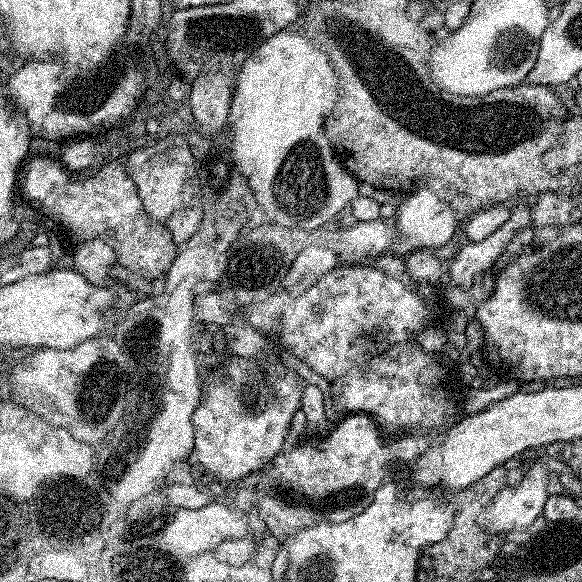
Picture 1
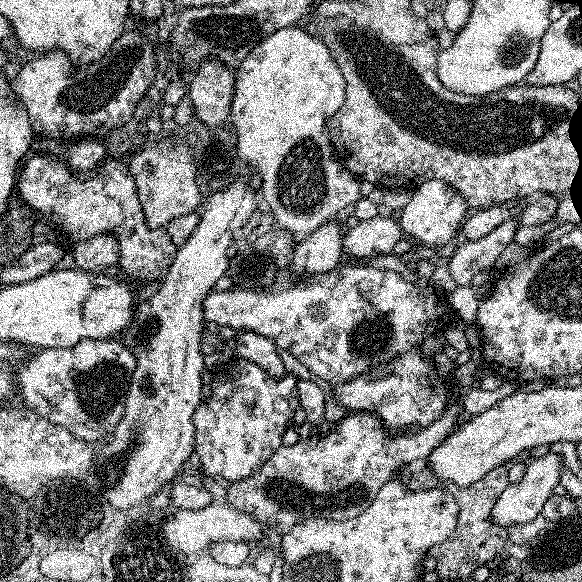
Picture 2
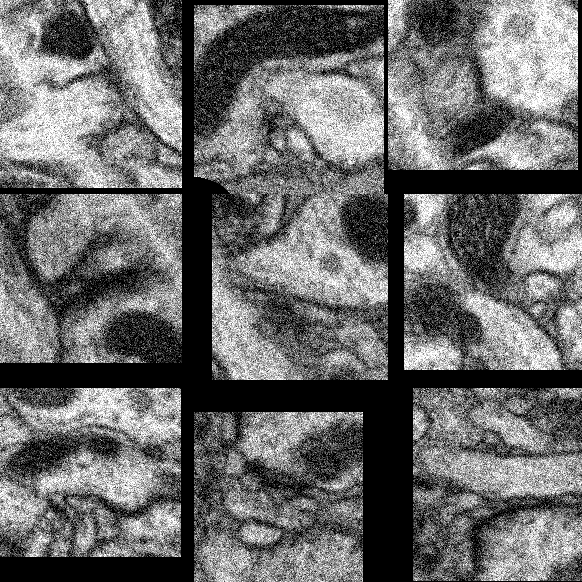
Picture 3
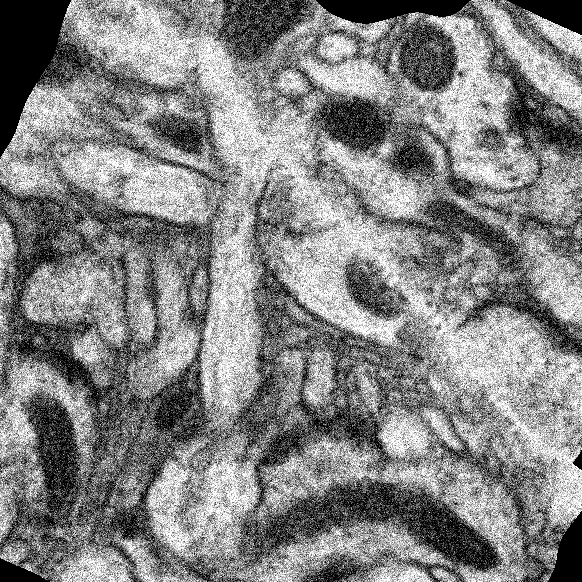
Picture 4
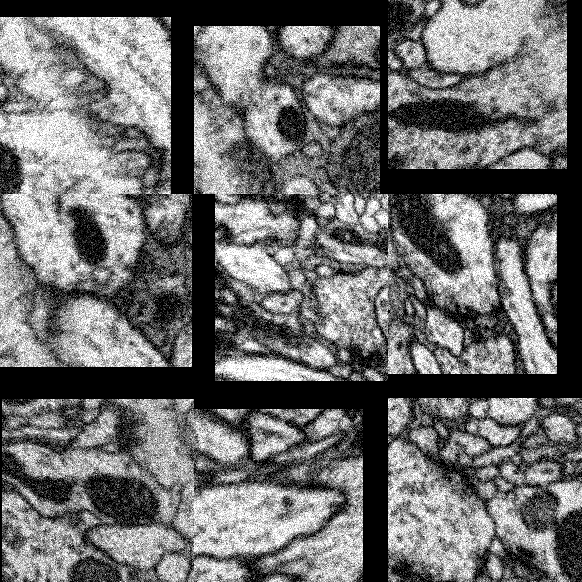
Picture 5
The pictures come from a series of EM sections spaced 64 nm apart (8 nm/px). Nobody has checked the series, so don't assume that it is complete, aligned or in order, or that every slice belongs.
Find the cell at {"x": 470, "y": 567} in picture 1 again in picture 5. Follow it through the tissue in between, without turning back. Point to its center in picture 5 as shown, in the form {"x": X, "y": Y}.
{"x": 346, "y": 305}

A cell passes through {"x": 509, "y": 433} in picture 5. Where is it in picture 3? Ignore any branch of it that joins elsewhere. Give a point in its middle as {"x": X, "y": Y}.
{"x": 263, "y": 534}

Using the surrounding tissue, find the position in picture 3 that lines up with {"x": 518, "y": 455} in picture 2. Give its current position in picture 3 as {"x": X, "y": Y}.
{"x": 495, "y": 451}

